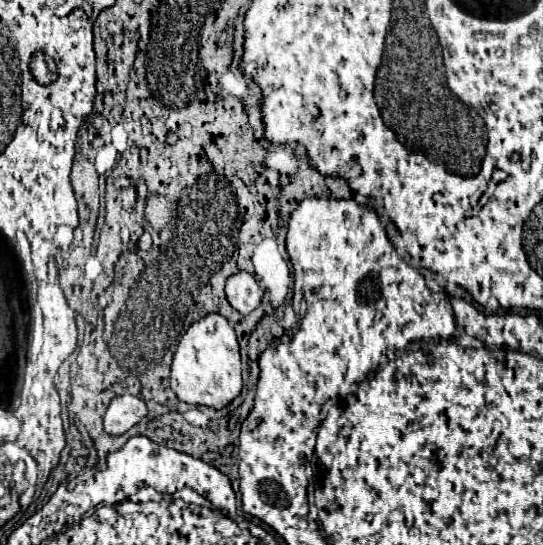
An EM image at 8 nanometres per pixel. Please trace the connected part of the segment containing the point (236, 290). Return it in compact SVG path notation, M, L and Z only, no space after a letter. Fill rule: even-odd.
M245 271L231 275L231 279L227 279L225 293L231 307L237 309L241 315L249 315L253 309L259 307L263 299L263 289L259 287L257 279Z

